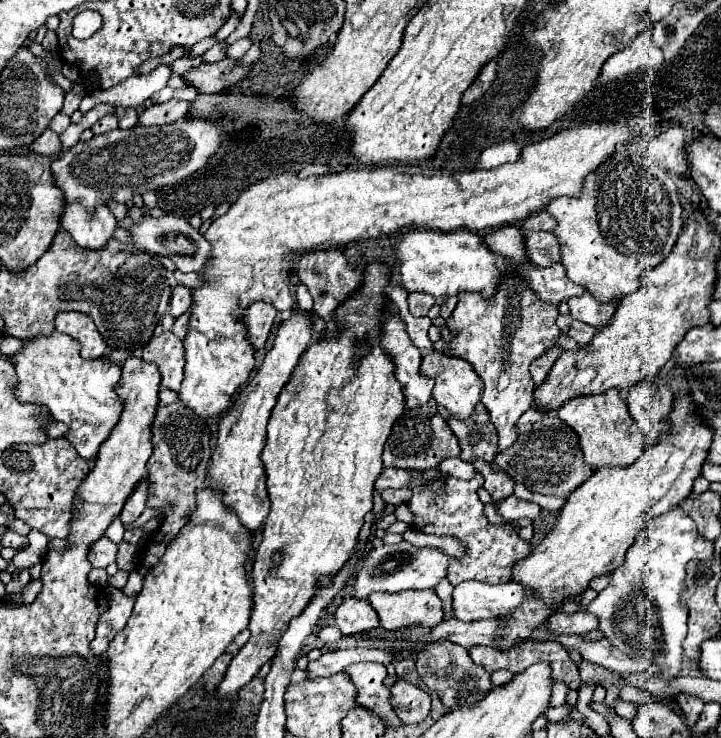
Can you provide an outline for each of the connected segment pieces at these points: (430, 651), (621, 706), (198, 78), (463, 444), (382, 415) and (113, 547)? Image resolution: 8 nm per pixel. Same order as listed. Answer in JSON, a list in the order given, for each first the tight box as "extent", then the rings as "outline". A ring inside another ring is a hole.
[{"extent":[412,640,492,710],"outline":[[[446,640],[444,642],[428,642],[424,648],[412,652],[412,660],[414,660],[416,672],[420,674],[424,684],[442,698],[442,702],[448,710],[454,706],[478,702],[492,688],[490,674],[484,670],[484,666],[474,664],[468,650],[458,644],[452,644],[450,640],[448,642]]]},{"extent":[614,698,636,720],"outline":[[[616,698],[616,700],[614,700],[614,710],[616,710],[618,716],[622,716],[622,718],[626,718],[626,720],[632,720],[634,714],[636,714],[636,704],[626,702],[626,700],[622,700],[622,698]]]},{"extent":[184,56,252,94],"outline":[[[226,56],[220,62],[202,64],[198,68],[192,68],[184,76],[190,80],[192,86],[200,88],[206,94],[212,94],[212,92],[220,92],[240,82],[240,78],[244,78],[244,74],[248,74],[250,68],[252,64],[240,64],[238,60]]]},{"extent":[448,404,498,462],"outline":[[[482,404],[476,406],[476,412],[472,414],[472,418],[460,422],[458,418],[452,416],[448,424],[454,430],[454,434],[460,438],[460,448],[462,448],[460,458],[462,460],[468,460],[468,458],[470,460],[482,458],[486,462],[494,460],[494,456],[498,454],[496,450],[498,434],[488,418],[488,410]]]},{"extent":[212,262,406,710],"outline":[[[370,262],[364,270],[362,284],[348,294],[348,298],[334,310],[336,332],[324,330],[300,356],[292,378],[282,388],[278,402],[268,422],[268,440],[264,446],[264,468],[268,474],[268,496],[272,510],[262,530],[262,542],[256,550],[252,584],[254,584],[254,608],[250,618],[250,640],[232,658],[224,682],[216,692],[212,710],[218,710],[220,702],[246,686],[262,664],[274,658],[278,640],[288,628],[288,622],[298,616],[310,602],[318,578],[322,574],[338,572],[352,556],[358,542],[358,532],[372,510],[374,482],[382,472],[382,452],[392,432],[394,422],[402,416],[406,400],[404,388],[394,376],[394,360],[380,346],[380,332],[386,316],[386,302],[390,300],[386,290],[392,280],[392,268],[382,262]],[[272,552],[282,552],[282,562],[272,568]]]},{"extent":[88,536,118,568],"outline":[[[102,536],[88,548],[88,560],[90,560],[92,568],[106,568],[108,564],[112,564],[116,560],[116,552],[118,552],[118,544],[114,544],[106,536]]]}]

